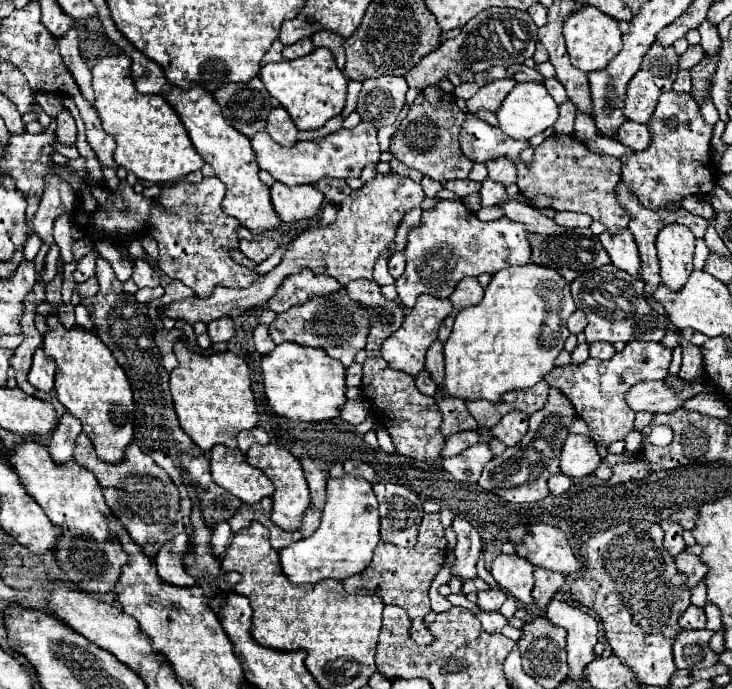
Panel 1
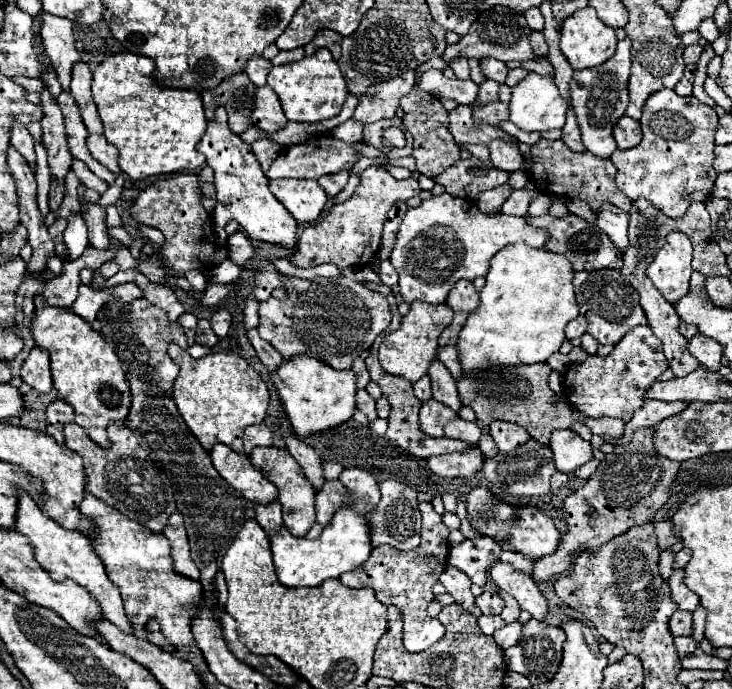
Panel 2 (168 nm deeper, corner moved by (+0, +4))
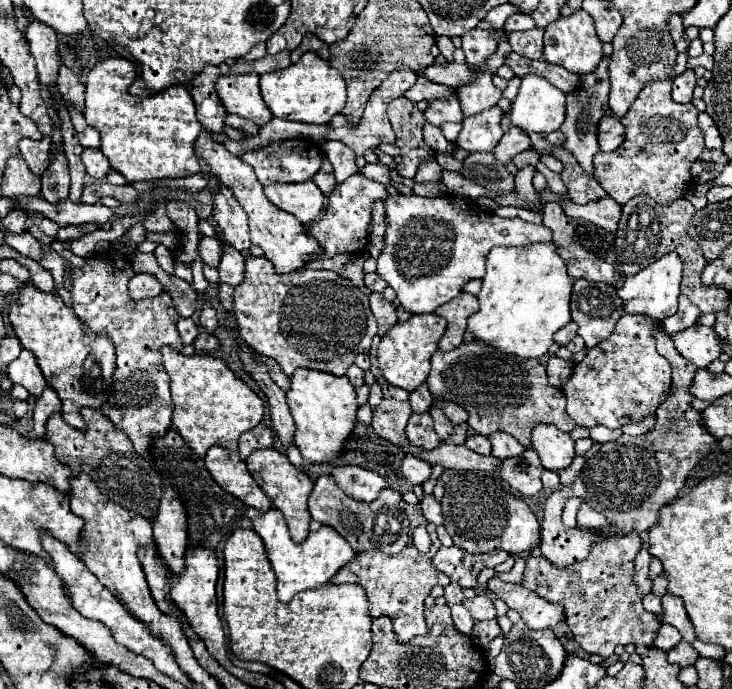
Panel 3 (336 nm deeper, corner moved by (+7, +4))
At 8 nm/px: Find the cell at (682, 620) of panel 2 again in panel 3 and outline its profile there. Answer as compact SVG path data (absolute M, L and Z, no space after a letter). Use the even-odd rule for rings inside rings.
M663 623L661 629L659 629L659 635L657 635L657 639L655 639L657 647L663 649L663 651L669 651L669 649L673 649L679 641L681 641L681 633L679 633L673 625Z

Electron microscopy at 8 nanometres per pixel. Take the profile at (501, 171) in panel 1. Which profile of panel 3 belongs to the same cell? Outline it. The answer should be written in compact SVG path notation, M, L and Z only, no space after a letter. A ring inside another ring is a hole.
M505 113L503 121L501 121L501 127L503 127L503 137L501 141L497 143L497 147L493 149L493 155L501 161L501 163L509 163L517 153L525 151L531 147L531 141L529 137L519 129L515 127L511 121L509 121L509 113Z

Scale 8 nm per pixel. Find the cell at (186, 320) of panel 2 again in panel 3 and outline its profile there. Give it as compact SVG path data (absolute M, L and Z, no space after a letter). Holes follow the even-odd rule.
M179 317L177 329L179 329L179 335L181 335L181 339L183 339L183 345L191 345L193 339L195 339L195 335L199 333L199 329L197 329L197 325L193 323L191 317Z

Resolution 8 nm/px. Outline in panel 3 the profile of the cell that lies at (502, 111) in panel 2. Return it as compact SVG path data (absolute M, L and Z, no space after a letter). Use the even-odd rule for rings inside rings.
M497 105L477 115L465 117L463 129L457 137L457 147L465 151L481 151L481 153L493 151L493 147L503 135L501 119L503 119L503 109Z

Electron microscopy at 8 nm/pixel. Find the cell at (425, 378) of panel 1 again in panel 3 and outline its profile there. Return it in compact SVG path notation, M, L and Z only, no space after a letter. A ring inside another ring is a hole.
M423 383L419 389L411 391L411 393L409 393L409 401L411 401L411 407L413 407L415 413L429 411L431 401L433 401L433 397L431 397L431 393L429 393L429 387Z

